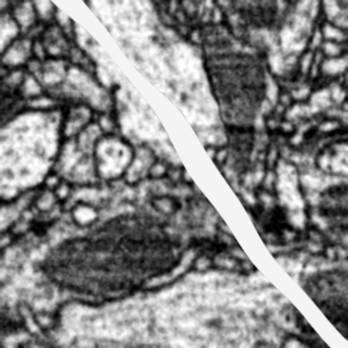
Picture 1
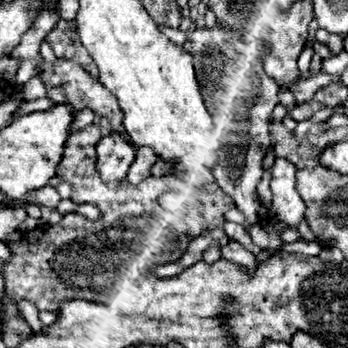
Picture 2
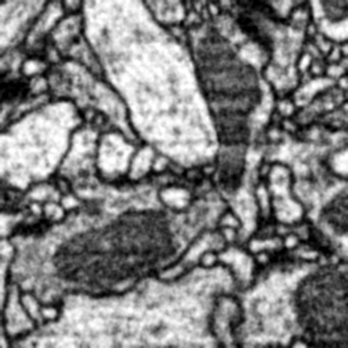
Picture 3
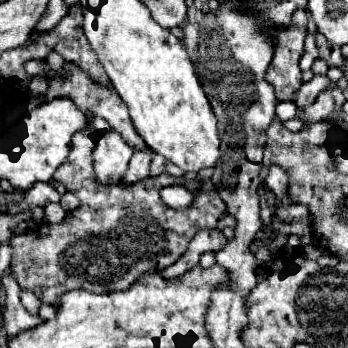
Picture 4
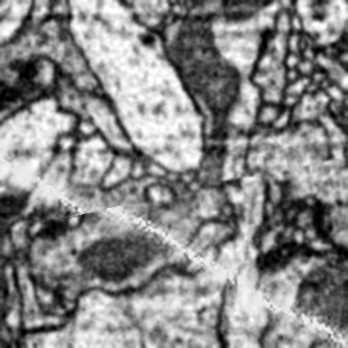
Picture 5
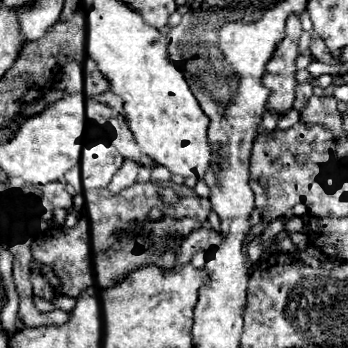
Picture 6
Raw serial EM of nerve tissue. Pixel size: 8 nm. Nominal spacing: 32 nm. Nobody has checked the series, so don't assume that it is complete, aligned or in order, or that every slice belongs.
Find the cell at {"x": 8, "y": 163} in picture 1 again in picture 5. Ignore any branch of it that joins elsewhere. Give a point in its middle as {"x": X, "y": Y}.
{"x": 27, "y": 141}

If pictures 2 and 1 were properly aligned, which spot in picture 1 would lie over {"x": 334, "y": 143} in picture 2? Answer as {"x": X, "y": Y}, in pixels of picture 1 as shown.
{"x": 332, "y": 147}

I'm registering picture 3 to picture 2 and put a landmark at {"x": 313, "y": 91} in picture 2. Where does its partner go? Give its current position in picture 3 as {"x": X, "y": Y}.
{"x": 310, "y": 96}

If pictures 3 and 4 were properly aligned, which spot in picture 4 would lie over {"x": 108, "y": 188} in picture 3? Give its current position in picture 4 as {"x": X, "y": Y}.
{"x": 108, "y": 188}

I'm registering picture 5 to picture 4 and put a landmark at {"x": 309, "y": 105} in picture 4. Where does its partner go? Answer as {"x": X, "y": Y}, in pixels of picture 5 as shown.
{"x": 293, "y": 105}

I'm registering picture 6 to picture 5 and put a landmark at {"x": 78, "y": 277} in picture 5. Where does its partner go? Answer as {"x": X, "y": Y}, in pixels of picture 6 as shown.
{"x": 76, "y": 275}

